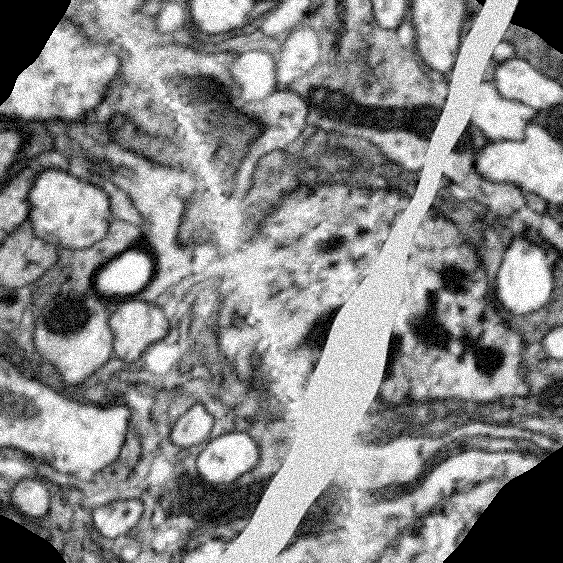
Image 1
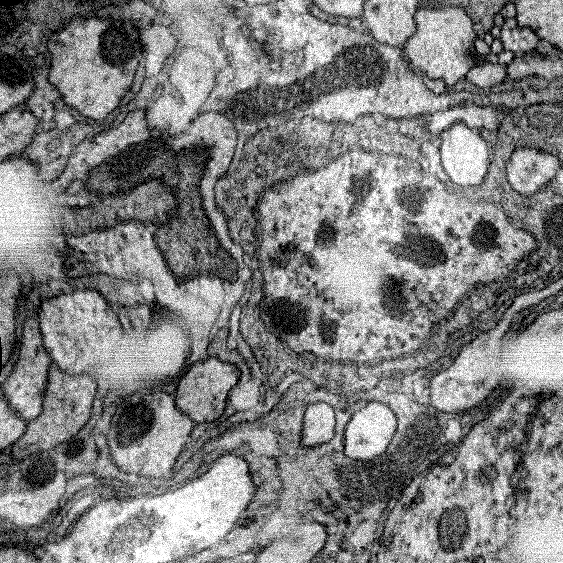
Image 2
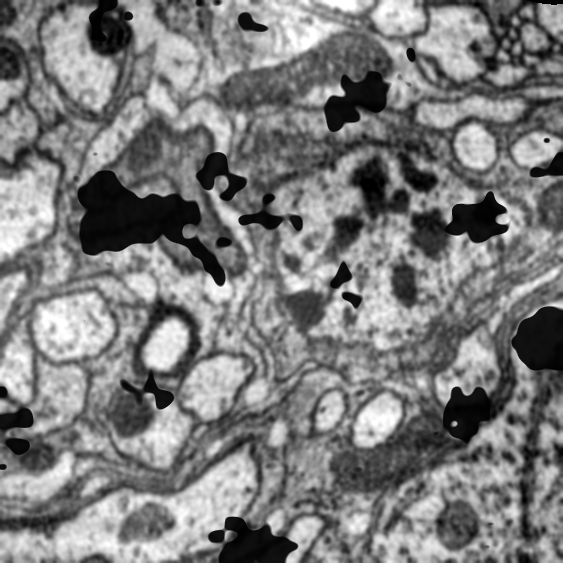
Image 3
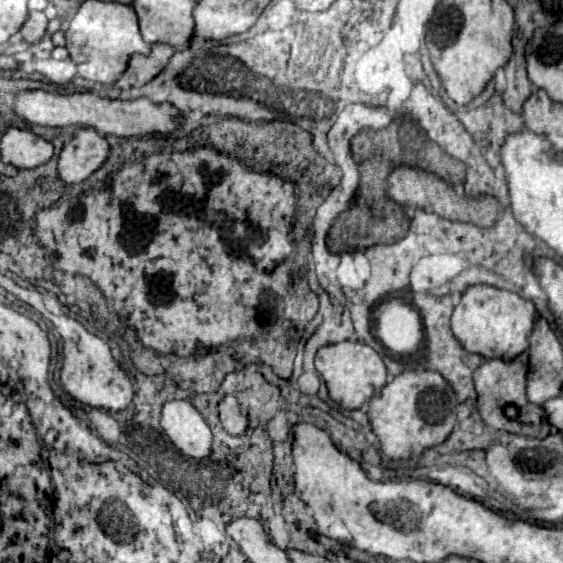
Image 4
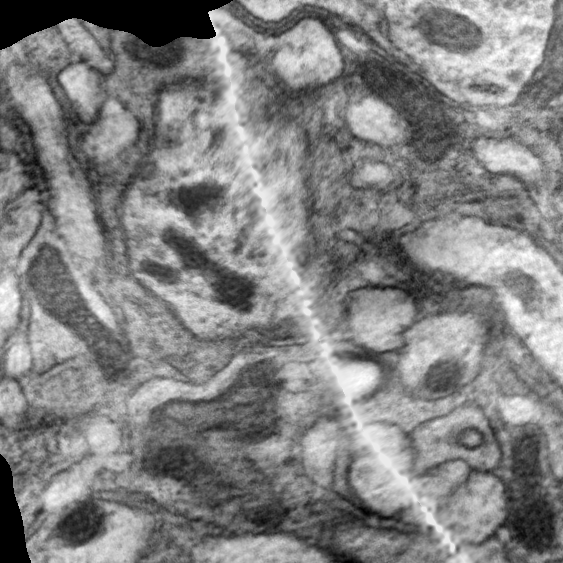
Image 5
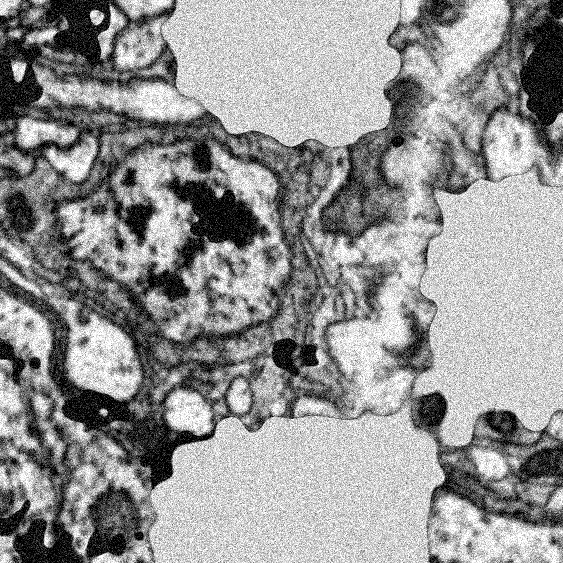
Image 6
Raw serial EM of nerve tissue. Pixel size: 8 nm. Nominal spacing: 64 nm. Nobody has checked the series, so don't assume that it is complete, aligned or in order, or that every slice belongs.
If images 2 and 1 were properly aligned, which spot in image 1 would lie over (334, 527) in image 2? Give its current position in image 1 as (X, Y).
(154, 517)

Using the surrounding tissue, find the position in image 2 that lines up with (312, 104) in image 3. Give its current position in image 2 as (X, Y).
(318, 114)

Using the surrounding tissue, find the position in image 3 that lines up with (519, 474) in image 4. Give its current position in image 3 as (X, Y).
(46, 472)

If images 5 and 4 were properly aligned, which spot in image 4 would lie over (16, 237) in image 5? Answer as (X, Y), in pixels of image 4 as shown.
(158, 54)

